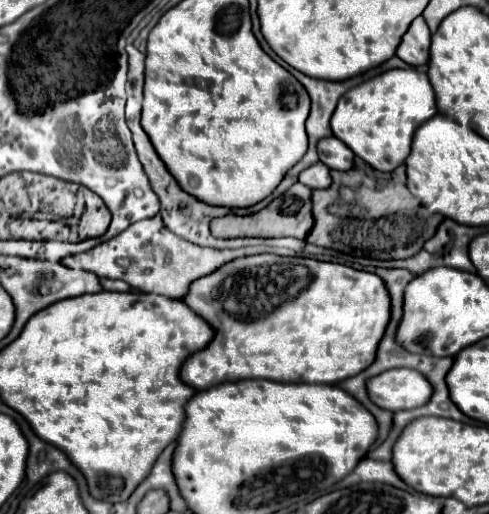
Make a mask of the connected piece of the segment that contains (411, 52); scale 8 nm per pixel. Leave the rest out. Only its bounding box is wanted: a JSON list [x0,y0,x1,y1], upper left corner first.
[397,16,431,66]

